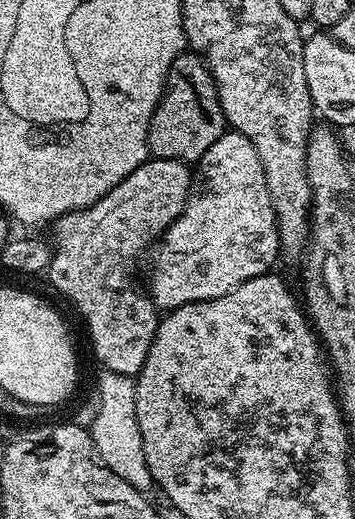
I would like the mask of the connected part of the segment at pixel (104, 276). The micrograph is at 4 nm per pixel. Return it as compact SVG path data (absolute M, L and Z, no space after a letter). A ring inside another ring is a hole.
M153 157L135 167L123 183L111 187L111 191L107 191L107 195L94 205L65 213L52 222L53 257L49 260L47 278L81 312L89 341L93 344L93 353L110 373L136 378L147 359L147 351L151 351L151 343L157 334L159 310L152 297L137 290L137 281L133 276L137 273L137 260L144 255L145 248L147 253L150 246L171 227L171 223L179 219L193 188L193 178L194 174L186 162Z

